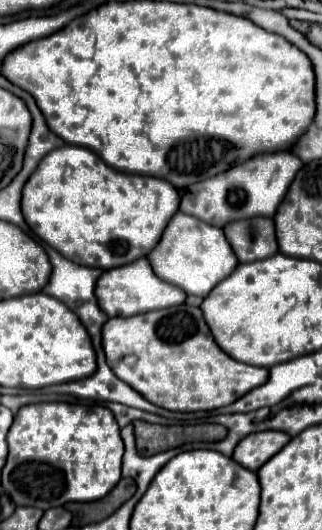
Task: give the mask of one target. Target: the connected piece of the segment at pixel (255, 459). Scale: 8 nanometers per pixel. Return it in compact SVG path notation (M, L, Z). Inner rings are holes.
M265 430L249 434L237 444L233 460L257 472L269 458L273 458L289 442L289 438L291 436L281 430Z

